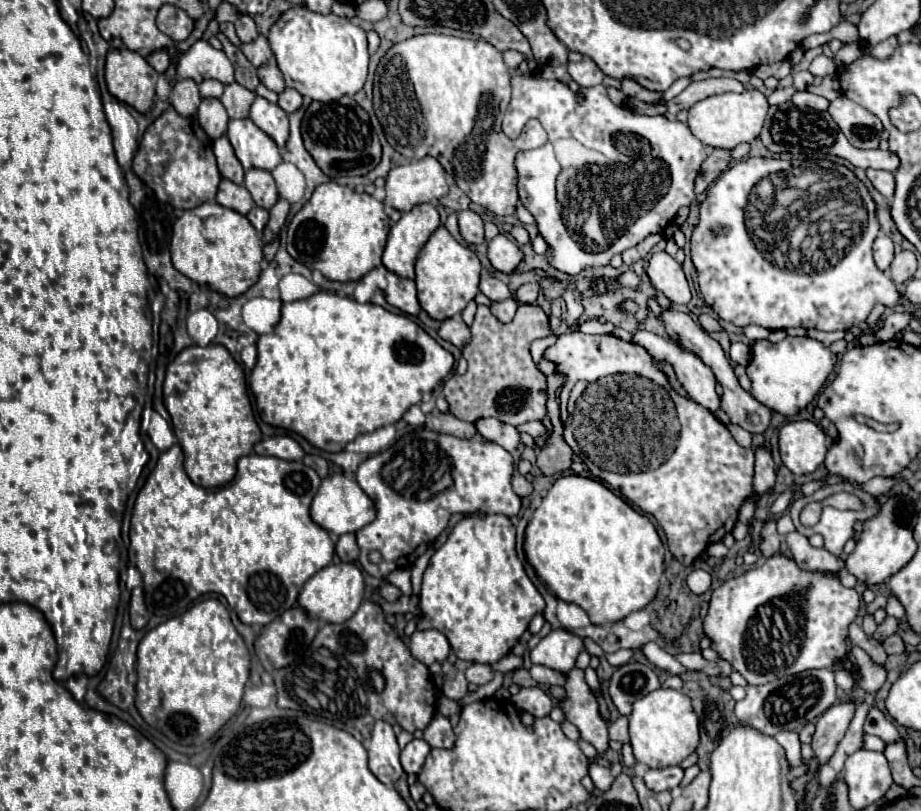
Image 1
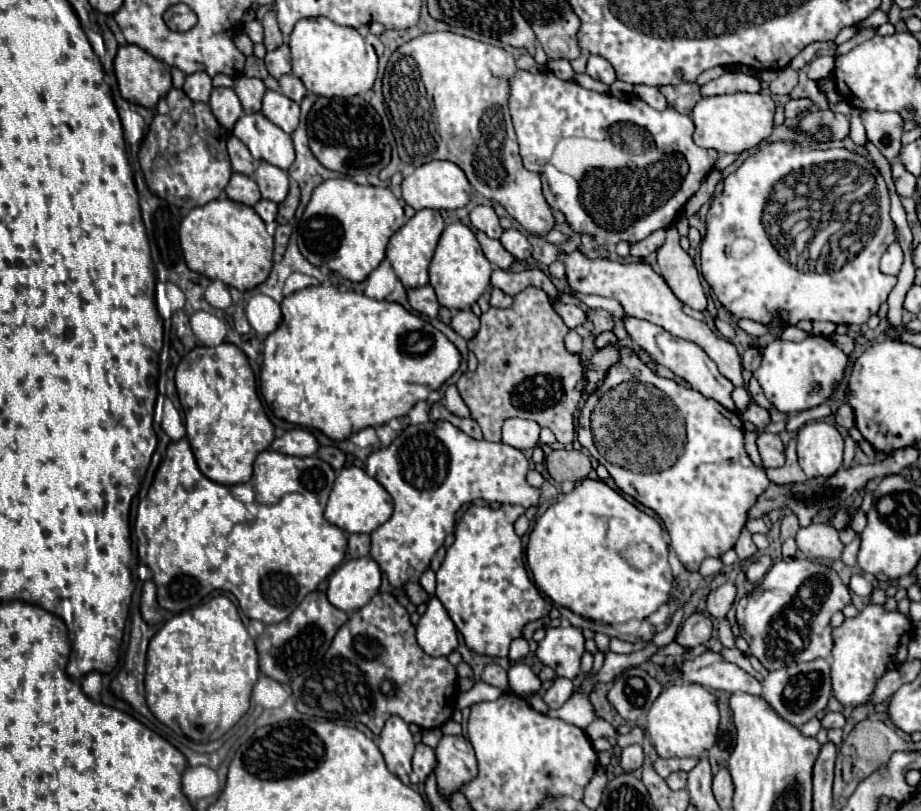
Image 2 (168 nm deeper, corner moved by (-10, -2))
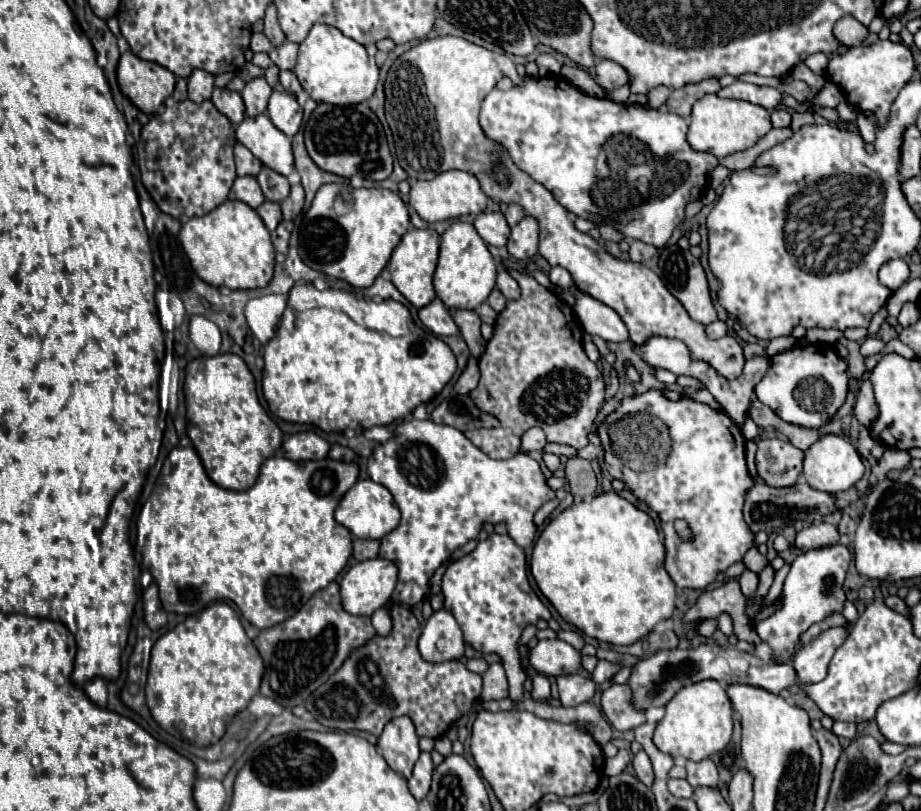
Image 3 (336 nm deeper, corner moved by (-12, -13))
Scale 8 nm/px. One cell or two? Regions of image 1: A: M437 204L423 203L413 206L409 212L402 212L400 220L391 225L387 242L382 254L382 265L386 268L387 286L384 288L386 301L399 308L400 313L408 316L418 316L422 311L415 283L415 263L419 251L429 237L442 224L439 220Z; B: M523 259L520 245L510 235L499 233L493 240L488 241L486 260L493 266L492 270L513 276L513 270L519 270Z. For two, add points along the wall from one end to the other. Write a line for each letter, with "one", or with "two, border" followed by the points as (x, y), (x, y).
A: two, border (387, 271), (400, 275), (413, 279)
B: one

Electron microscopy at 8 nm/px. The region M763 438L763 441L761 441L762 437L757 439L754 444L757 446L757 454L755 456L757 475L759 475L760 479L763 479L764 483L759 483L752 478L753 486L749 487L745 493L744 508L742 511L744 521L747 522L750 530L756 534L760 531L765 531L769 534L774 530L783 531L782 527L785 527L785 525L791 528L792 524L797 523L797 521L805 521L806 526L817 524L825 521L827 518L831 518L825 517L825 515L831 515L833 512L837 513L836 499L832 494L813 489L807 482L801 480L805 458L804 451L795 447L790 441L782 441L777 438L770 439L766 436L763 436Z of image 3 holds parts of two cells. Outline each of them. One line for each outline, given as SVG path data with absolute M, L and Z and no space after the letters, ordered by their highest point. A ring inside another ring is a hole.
M766 436L763 438L763 441L761 437L754 443L757 446L757 475L768 487L794 487L802 479L804 451L790 441L770 439Z
M752 478L753 486L749 487L748 491L745 493L744 497L744 508L743 516L744 521L747 522L749 528L753 533L759 533L760 531L765 531L767 534L773 532L774 530L783 531L782 527L788 525L789 528L792 527L792 524L797 523L797 521L805 521L805 525L809 526L810 524L817 524L819 522L825 521L827 518L825 515L831 515L831 513L837 513L836 509L836 499L832 494L824 493L823 491L818 491L813 489L807 484L807 482L799 481L794 487L787 488L774 488L768 487L764 483L759 483L754 478Z

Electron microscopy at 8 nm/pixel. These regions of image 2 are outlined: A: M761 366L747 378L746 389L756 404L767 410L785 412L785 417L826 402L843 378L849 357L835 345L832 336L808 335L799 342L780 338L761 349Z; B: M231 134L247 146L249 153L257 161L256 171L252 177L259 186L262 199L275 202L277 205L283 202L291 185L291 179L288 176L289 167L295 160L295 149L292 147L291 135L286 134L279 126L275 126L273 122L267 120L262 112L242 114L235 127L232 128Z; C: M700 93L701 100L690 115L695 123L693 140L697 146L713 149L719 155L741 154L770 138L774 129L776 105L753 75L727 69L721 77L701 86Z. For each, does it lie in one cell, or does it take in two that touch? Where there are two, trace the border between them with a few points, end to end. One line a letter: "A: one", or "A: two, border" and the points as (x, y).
A: two, border (750, 376), (756, 379), (773, 409)
B: two, border (257, 162), (264, 160), (287, 171)
C: two, border (762, 91), (737, 91), (735, 93), (722, 93), (702, 97)

